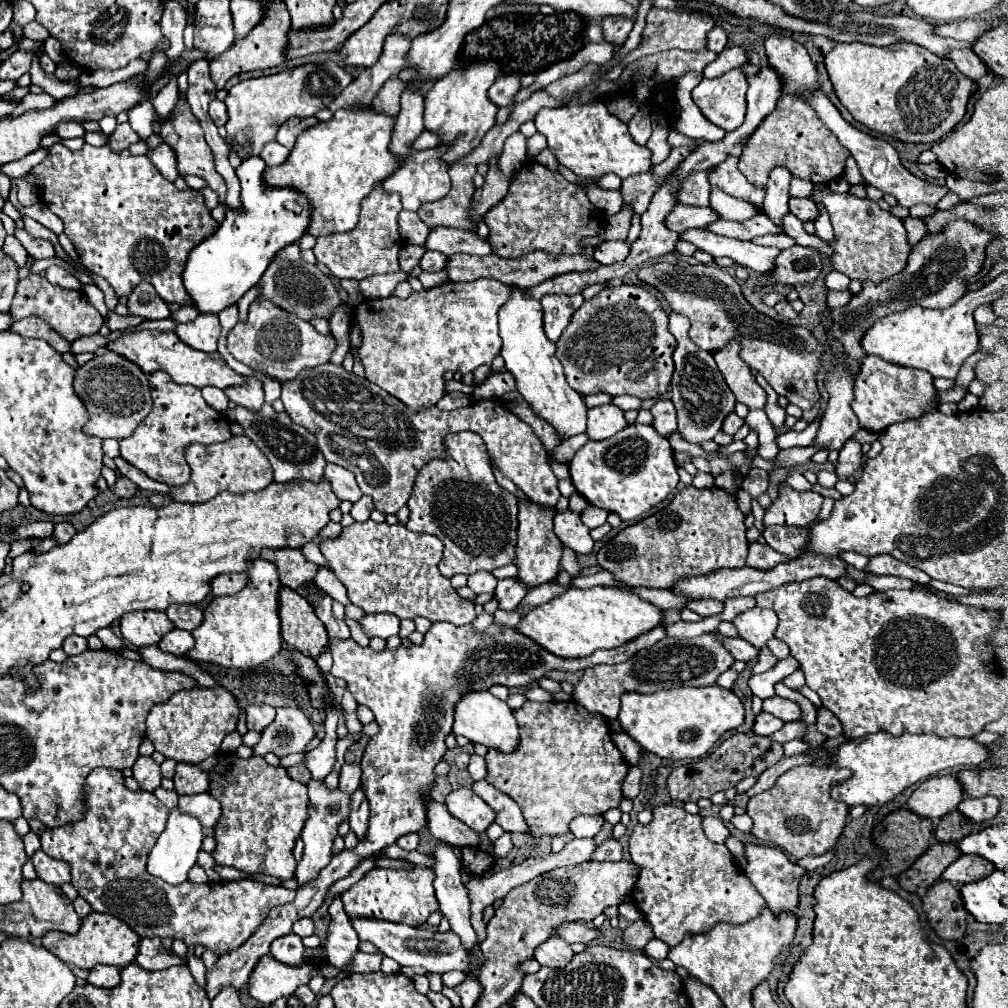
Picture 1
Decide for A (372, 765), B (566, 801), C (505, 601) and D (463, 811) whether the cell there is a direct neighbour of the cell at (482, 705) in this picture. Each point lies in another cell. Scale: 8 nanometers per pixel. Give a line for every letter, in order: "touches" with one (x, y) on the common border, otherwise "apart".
A: touches (458, 699)
B: touches (518, 737)
C: apart
D: apart

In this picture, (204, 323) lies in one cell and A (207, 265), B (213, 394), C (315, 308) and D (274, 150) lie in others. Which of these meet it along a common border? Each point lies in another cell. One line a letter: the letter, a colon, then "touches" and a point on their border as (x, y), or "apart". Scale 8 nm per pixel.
A: touches (209, 312)
B: apart
C: apart
D: apart

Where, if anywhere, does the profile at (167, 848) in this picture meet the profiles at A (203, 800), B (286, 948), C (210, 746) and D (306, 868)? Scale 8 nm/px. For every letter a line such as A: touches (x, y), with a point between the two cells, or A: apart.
A: touches (194, 818)
B: apart
C: apart
D: apart

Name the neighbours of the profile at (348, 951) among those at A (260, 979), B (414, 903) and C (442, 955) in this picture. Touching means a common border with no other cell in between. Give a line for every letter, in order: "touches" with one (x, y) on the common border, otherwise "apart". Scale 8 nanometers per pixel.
A: touches (333, 966)
B: touches (344, 909)
C: touches (355, 931)

